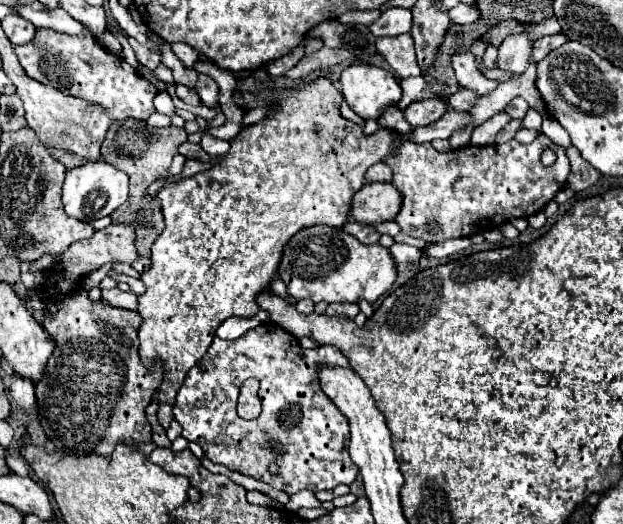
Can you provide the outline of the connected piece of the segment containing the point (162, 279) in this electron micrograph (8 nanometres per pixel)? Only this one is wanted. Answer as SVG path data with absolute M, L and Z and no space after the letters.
M323 78L278 93L276 102L282 110L244 128L230 142L232 146L224 160L156 194L166 228L152 246L150 270L140 276L146 292L138 296L138 312L142 316L138 338L142 364L152 366L156 360L162 362L164 392L168 388L178 390L184 384L188 370L206 354L216 328L228 316L250 318L258 312L256 296L278 278L278 266L290 238L306 226L344 226L354 194L366 184L366 170L386 156L396 154L402 138L390 128L380 128L366 136L358 124L348 126L348 120L340 114L342 94L329 79Z

